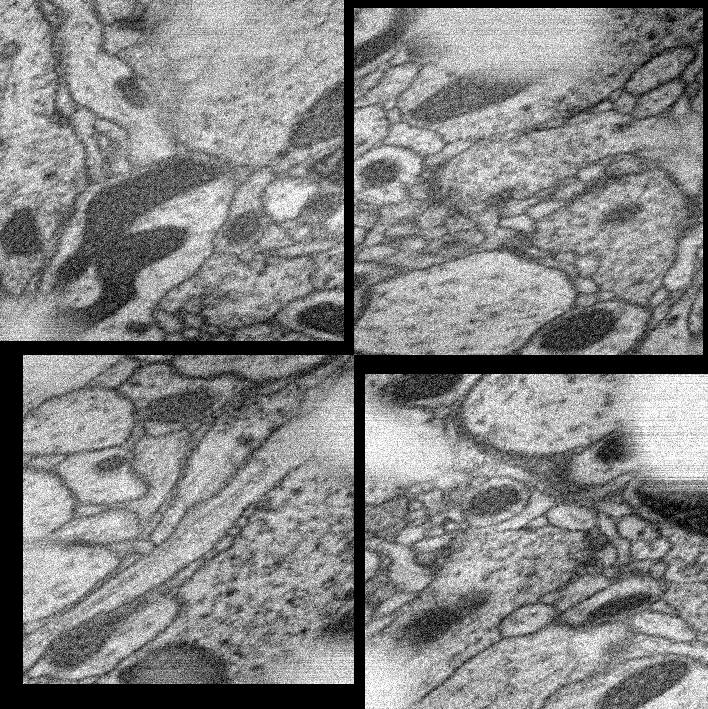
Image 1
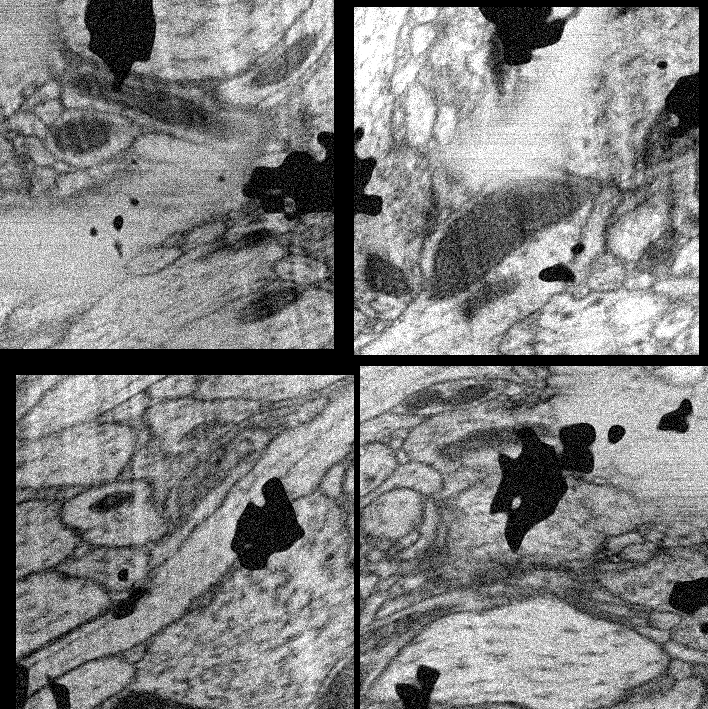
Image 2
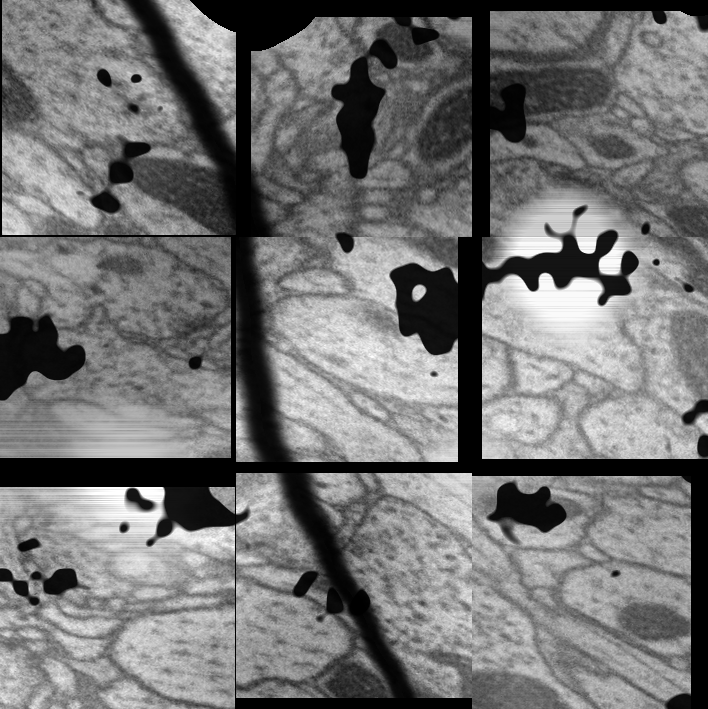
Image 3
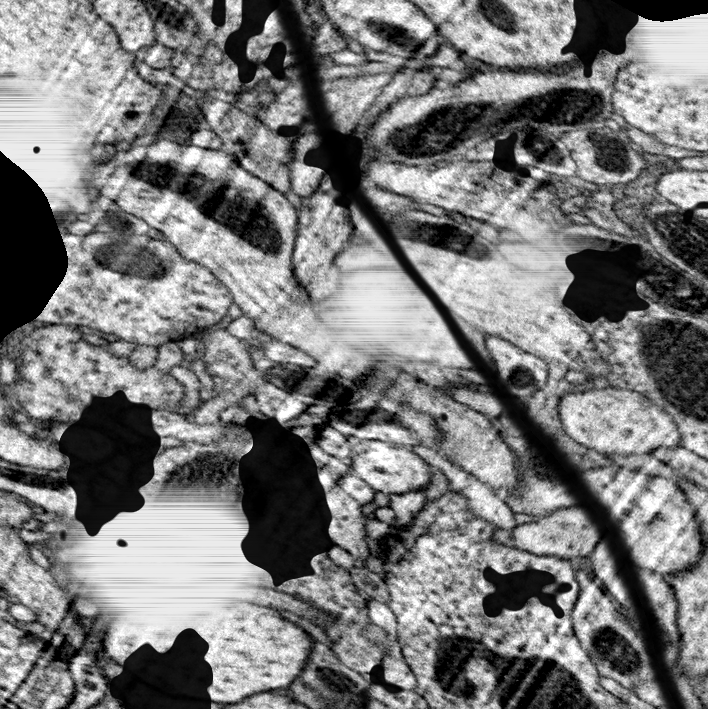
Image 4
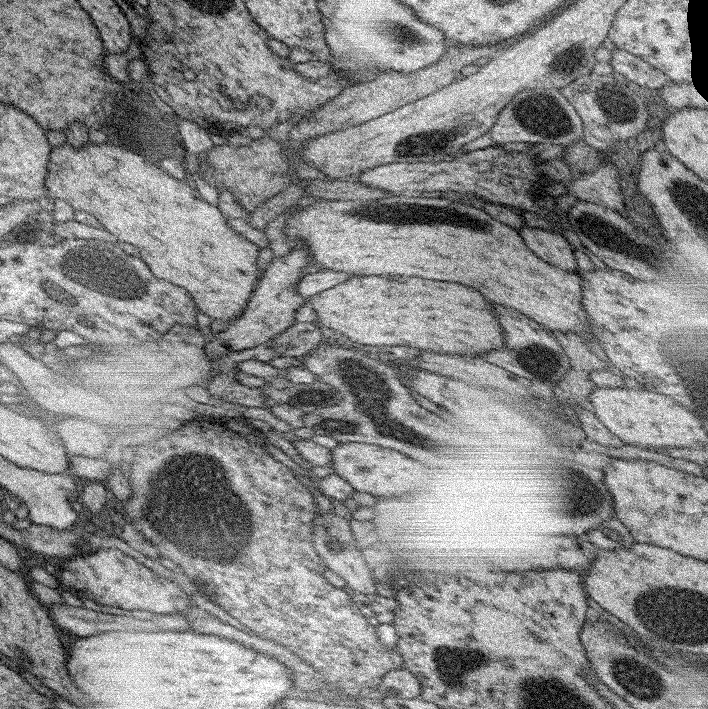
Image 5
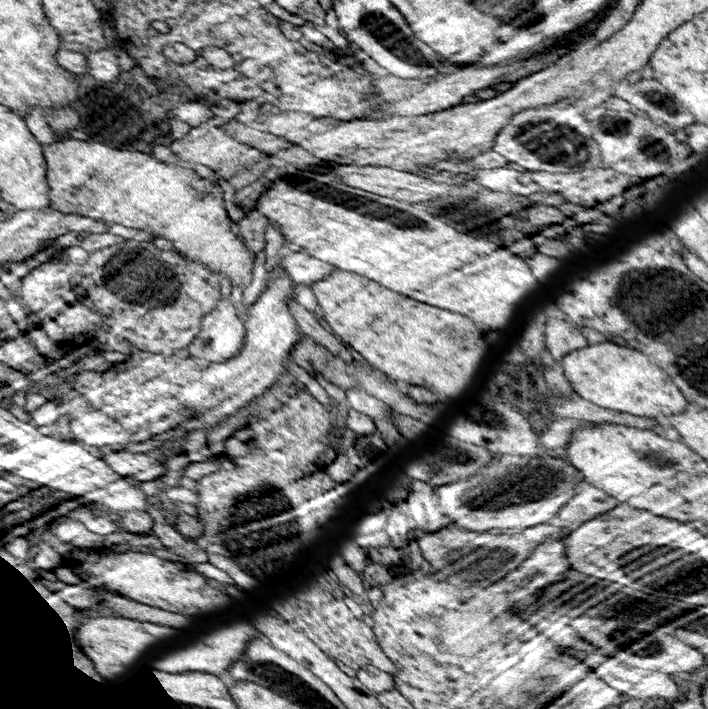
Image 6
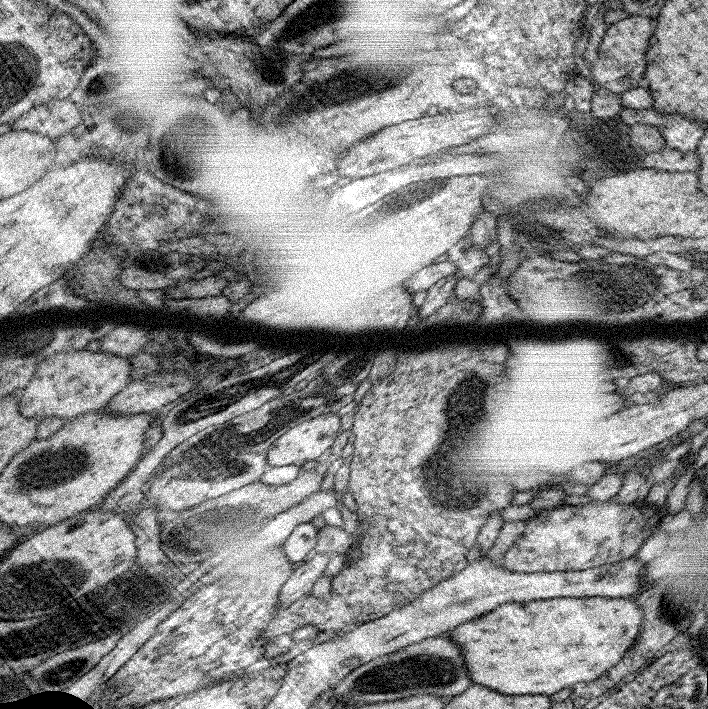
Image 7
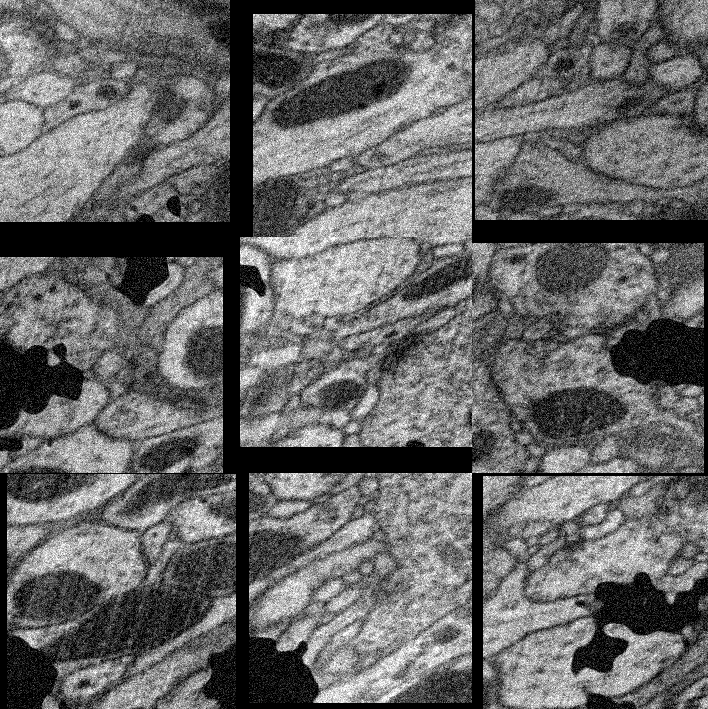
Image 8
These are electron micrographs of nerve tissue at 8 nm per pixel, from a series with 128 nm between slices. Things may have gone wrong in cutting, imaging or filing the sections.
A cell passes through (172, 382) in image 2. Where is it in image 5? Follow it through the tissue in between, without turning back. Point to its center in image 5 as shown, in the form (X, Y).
(532, 352)

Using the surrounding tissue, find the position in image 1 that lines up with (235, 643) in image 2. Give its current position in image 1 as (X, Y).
(255, 569)

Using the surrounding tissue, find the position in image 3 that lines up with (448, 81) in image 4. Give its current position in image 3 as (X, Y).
(444, 73)

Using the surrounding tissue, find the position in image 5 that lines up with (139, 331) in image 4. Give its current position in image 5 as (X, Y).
(109, 339)

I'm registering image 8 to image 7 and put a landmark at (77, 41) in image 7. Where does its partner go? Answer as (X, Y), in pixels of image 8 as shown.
(52, 31)

